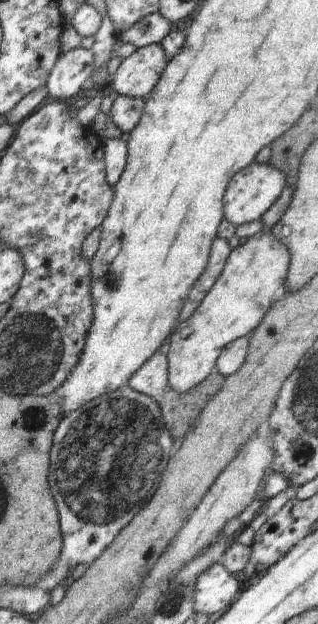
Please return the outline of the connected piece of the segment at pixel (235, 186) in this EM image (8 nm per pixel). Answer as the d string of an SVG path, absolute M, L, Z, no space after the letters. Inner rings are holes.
M252 162L241 169L230 179L224 193L224 218L232 225L239 226L248 222L258 221L274 205L287 186L286 177L272 165Z

